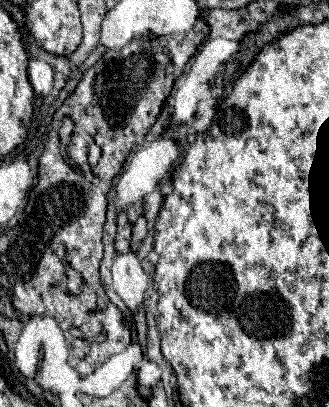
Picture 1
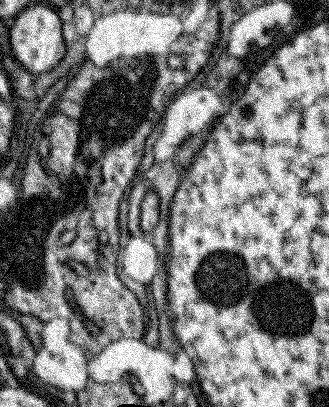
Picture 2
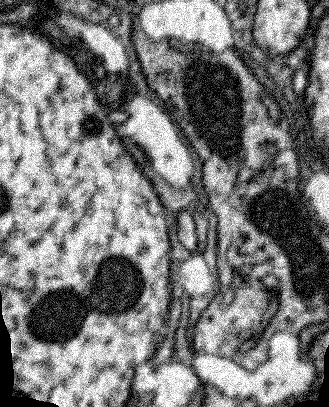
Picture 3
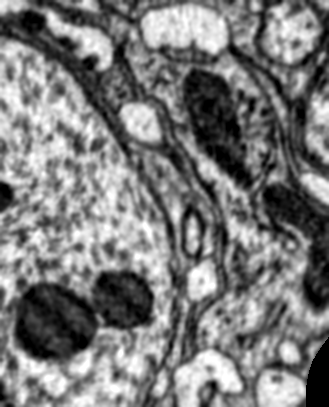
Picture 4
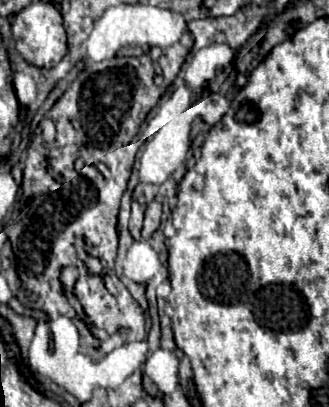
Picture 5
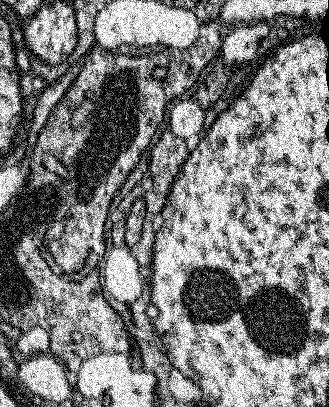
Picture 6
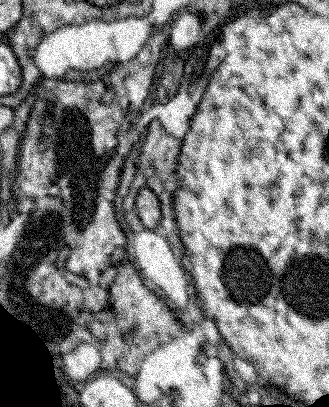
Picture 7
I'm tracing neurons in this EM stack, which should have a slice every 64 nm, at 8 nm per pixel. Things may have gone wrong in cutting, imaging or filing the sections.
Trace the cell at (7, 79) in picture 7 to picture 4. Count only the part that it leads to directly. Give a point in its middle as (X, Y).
(295, 33)

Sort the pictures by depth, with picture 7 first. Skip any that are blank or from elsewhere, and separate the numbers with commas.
7, 6, 4, 2, 3, 5, 1

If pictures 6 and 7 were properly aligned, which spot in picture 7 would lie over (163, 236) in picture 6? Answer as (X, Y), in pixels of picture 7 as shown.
(184, 216)

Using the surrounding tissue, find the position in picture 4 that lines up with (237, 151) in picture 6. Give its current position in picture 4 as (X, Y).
(85, 152)

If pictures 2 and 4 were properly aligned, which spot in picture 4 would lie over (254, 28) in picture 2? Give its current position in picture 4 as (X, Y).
(93, 43)

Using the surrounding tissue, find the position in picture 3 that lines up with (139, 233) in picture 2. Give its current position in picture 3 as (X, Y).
(196, 251)

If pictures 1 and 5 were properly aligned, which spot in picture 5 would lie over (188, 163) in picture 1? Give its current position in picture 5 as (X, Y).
(201, 153)

